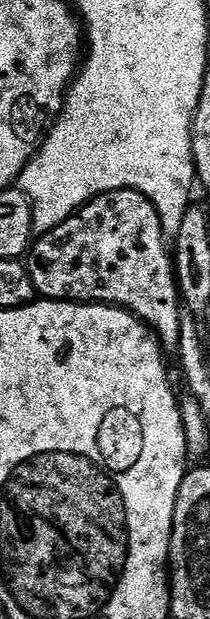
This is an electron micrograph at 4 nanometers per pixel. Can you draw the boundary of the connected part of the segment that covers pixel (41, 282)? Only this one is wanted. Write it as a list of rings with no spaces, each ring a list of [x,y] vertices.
[[[134,189],[100,193],[59,227],[32,242],[27,268],[42,298],[116,305],[145,322],[166,354],[176,354],[183,302],[161,216],[147,195]]]

